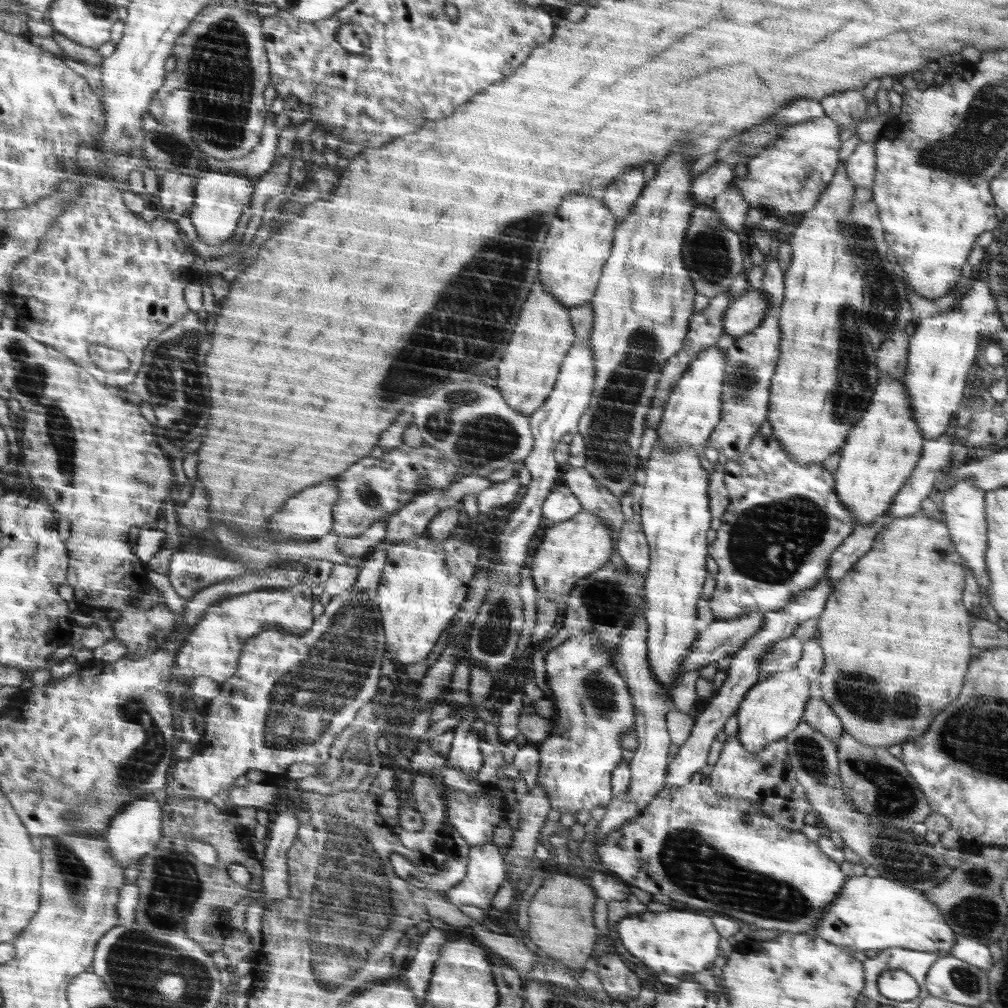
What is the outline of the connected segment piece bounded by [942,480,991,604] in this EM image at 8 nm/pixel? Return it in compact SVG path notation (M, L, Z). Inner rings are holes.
M960 480L954 486L947 488L944 492L942 504L944 506L942 509L944 522L951 529L952 542L955 544L956 550L963 555L968 567L972 569L974 579L981 587L982 596L984 596L983 603L986 604L985 592L987 592L991 580L987 570L988 522L986 492L970 480Z

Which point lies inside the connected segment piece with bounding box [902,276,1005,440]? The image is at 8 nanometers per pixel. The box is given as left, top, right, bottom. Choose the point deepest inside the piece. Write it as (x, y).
(943, 347)

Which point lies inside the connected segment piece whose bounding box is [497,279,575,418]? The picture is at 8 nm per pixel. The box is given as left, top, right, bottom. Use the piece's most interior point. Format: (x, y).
(531, 365)

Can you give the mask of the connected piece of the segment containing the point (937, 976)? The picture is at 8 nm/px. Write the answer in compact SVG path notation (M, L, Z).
M952 954L934 961L924 988L930 995L966 1006L980 1007L990 999L987 972Z

